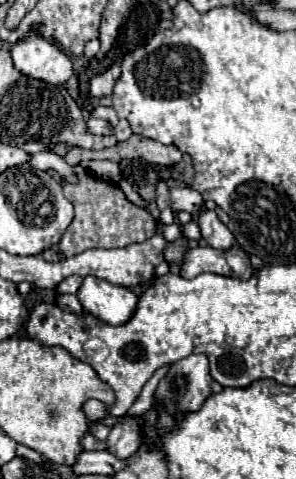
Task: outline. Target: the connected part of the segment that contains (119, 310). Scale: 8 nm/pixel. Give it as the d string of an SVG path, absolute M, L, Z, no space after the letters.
M85 277L77 297L87 313L107 325L127 323L139 303L139 295L135 291L107 283L99 277Z

